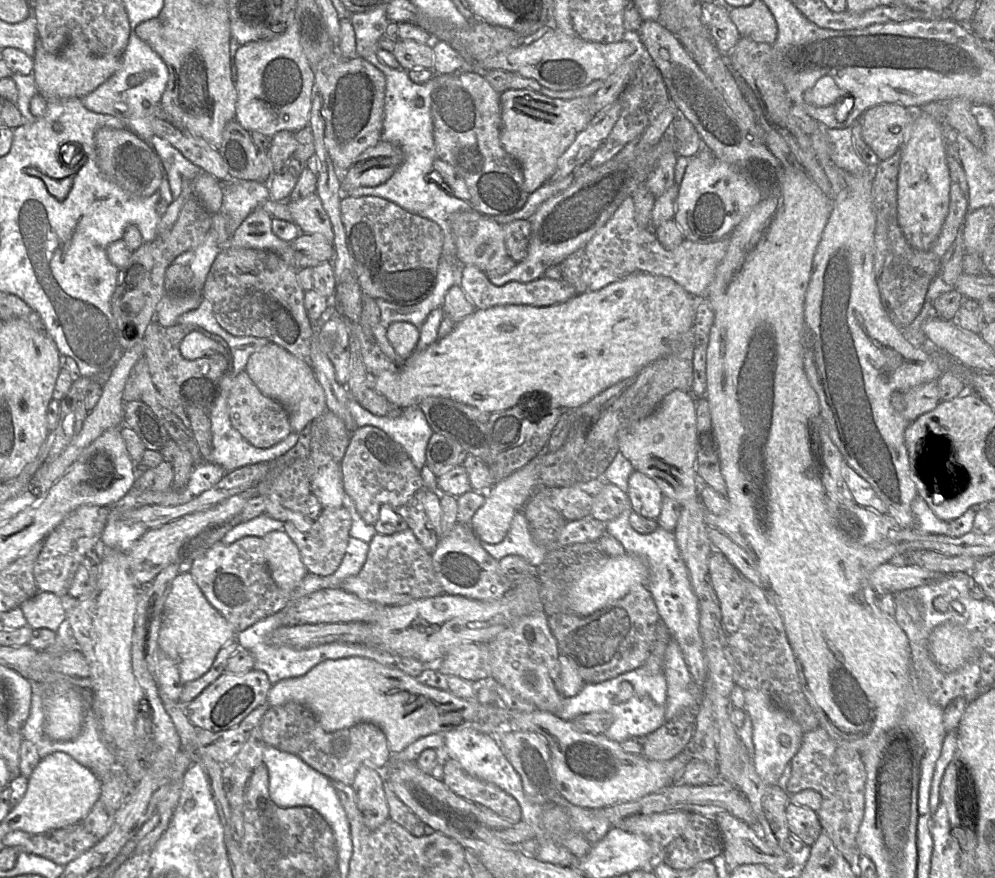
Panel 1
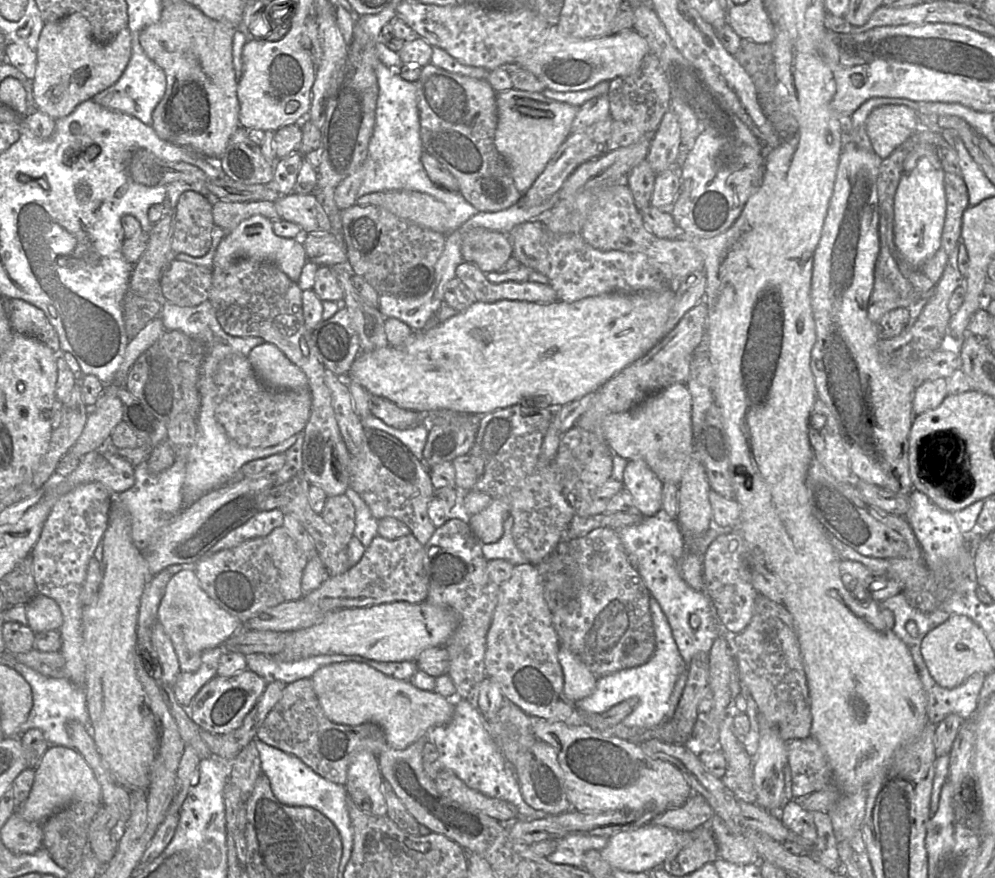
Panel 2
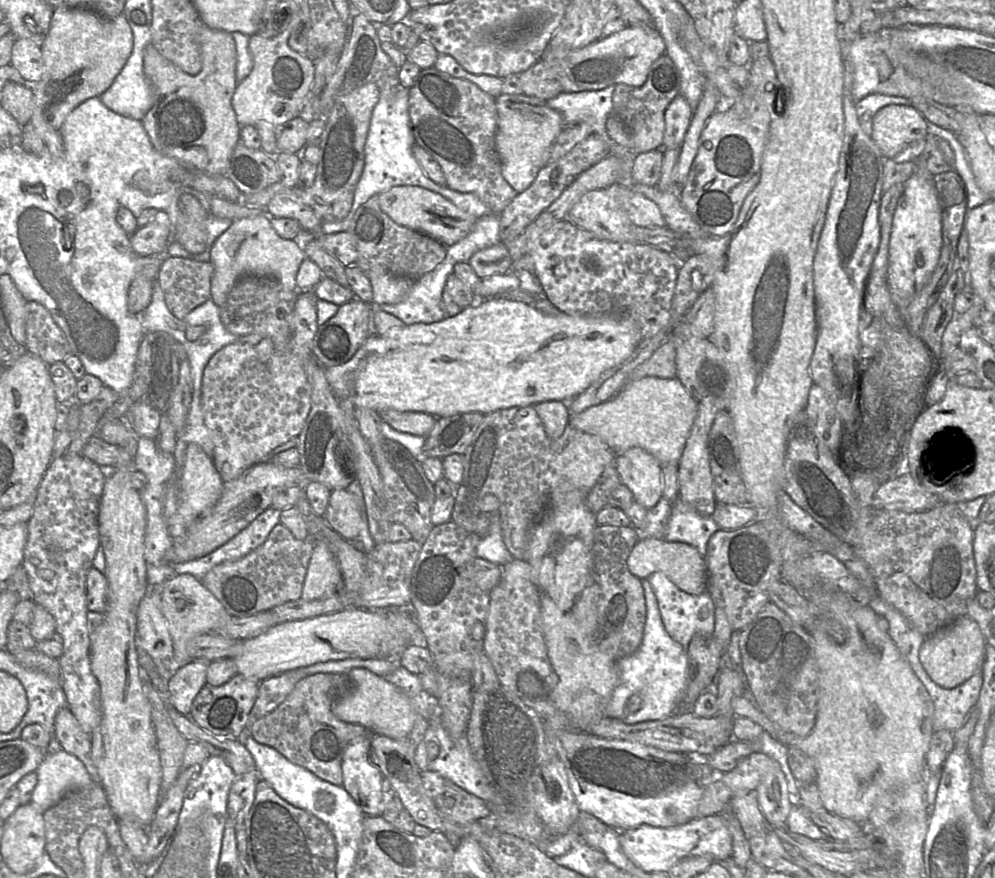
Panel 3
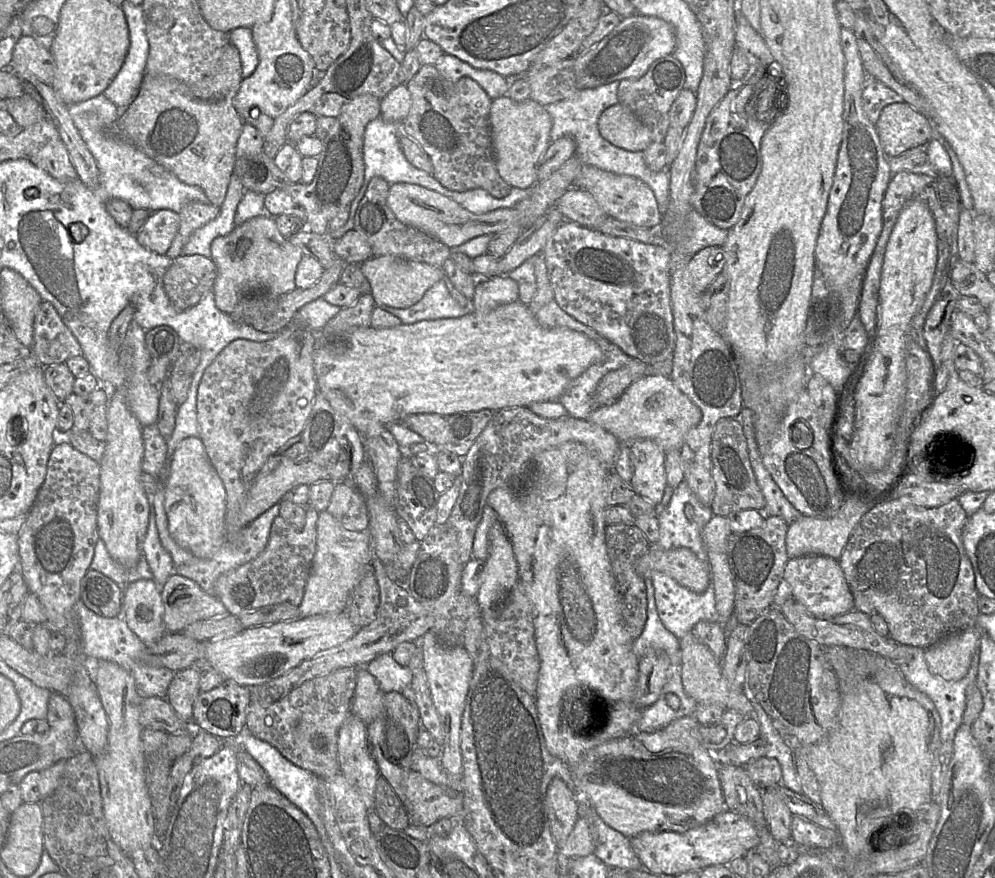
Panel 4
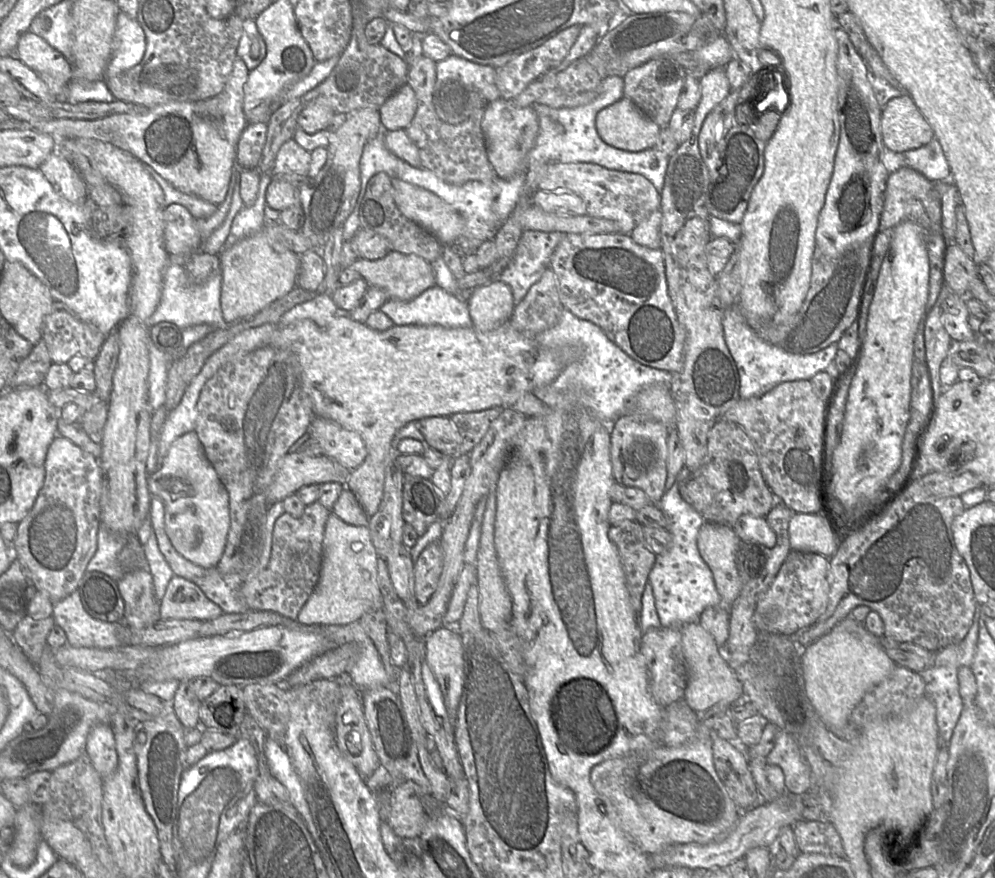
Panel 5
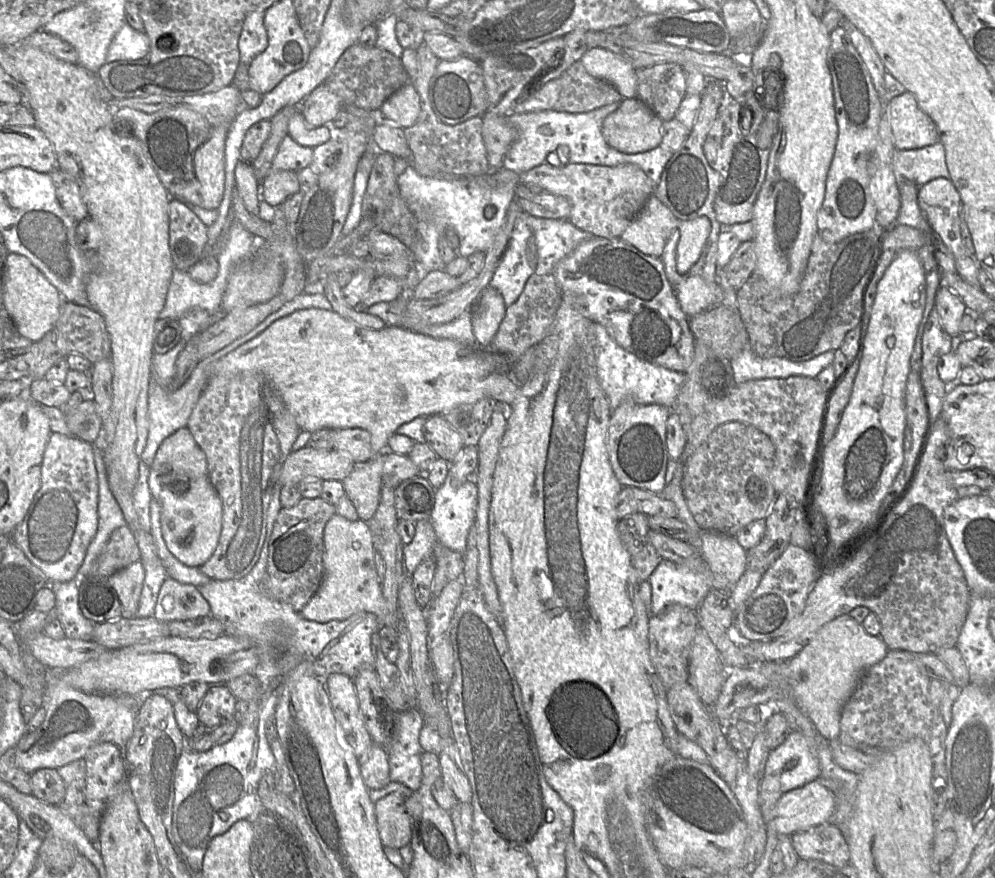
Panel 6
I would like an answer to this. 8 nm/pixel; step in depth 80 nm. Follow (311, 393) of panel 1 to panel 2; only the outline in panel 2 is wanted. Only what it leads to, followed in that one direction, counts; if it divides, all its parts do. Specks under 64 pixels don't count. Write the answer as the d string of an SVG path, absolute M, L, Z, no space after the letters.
M272 343L252 348L248 360L261 383L272 390L308 388L305 373Z

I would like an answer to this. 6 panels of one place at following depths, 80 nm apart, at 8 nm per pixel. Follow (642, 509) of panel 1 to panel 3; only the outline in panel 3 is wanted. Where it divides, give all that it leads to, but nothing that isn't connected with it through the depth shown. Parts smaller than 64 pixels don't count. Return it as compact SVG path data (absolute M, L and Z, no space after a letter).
M640 447L629 448L617 454L614 465L621 482L632 492L635 502L639 505L649 510L663 497L662 465L646 450Z

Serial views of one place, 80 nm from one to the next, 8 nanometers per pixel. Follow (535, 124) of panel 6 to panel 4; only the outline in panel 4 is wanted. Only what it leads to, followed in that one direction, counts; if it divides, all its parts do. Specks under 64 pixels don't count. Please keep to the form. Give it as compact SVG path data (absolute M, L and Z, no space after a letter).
M614 81L594 88L582 89L571 99L543 105L552 119L550 133L551 142L569 136L575 140L575 156L583 165L594 166L607 172L618 175L636 177L646 183L653 191L658 203L661 216L665 213L669 202L669 173L668 168L654 172L648 168L643 151L632 152L612 145L605 140L598 129L598 120L601 113L619 103L618 87L620 81Z

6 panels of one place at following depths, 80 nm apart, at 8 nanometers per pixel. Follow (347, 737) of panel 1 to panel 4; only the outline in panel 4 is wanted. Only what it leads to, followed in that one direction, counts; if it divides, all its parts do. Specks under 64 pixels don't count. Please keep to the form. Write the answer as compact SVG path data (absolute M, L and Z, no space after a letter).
M341 668L327 675L306 681L282 699L271 704L261 704L254 698L251 689L251 702L247 709L246 727L257 739L274 746L279 752L296 766L305 769L318 778L331 778L340 772L338 760L338 732L350 713L351 702L357 684L359 668Z

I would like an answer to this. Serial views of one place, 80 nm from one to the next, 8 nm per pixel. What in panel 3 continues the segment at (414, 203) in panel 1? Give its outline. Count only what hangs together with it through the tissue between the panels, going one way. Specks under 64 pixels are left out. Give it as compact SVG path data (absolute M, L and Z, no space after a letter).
M382 83L379 91L379 101L373 109L364 146L364 168L354 189L350 212L340 221L325 219L322 223L321 233L334 234L346 232L360 205L370 197L386 192L395 186L418 186L425 188L448 199L459 209L477 218L489 214L491 210L477 195L460 193L448 188L446 185L438 185L423 172L412 152L415 141L410 126L409 89L403 87L400 83L396 85Z

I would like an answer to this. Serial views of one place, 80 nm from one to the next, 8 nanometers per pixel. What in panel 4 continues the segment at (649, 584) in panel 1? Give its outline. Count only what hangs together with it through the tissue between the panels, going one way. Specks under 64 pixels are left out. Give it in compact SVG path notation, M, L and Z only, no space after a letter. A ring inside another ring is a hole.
M685 480L681 481L676 488L666 486L661 501L655 505L655 515L659 524L659 540L655 546L665 550L685 547L690 549L701 561L708 562L701 533L714 514L709 506L704 505L697 498ZM652 571L649 579L654 587L659 618L665 628L678 639L683 638L700 621L718 621L714 585L711 581L707 589L698 594L682 587L670 576L660 571Z

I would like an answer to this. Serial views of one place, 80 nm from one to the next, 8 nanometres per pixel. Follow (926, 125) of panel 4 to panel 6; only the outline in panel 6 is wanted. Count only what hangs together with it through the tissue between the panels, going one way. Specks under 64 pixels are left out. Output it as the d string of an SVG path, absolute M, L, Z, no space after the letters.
M905 91L885 105L897 150L918 149L940 141L935 122L918 105L915 96Z

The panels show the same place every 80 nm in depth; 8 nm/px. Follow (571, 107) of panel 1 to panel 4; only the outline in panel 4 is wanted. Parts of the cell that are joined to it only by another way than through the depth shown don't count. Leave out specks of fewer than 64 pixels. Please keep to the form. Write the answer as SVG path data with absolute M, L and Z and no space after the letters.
M507 95L492 100L490 129L497 171L510 187L527 189L537 182L537 165L551 145L552 119L545 106L528 98L514 101Z

